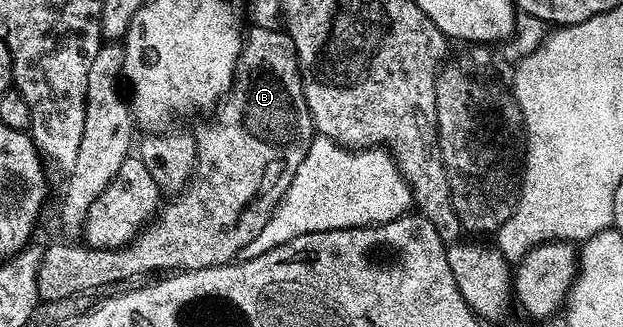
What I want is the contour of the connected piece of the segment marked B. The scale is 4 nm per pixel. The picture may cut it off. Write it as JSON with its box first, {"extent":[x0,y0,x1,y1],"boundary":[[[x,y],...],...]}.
{"extent":[37,27,315,302],"boundary":[[[253,27],[250,30],[250,33],[248,30],[247,36],[243,41],[247,52],[237,60],[237,76],[233,78],[232,87],[216,106],[215,112],[212,114],[212,116],[214,115],[213,121],[209,121],[206,125],[201,125],[198,129],[195,129],[197,162],[195,163],[195,171],[184,189],[172,199],[166,200],[160,206],[159,212],[154,216],[153,220],[148,222],[132,241],[128,241],[127,244],[121,245],[117,249],[90,249],[84,243],[65,243],[69,245],[53,245],[50,249],[46,248],[42,252],[41,262],[37,268],[37,296],[42,302],[65,301],[68,297],[75,296],[76,293],[89,293],[92,289],[99,288],[100,285],[113,285],[116,281],[125,281],[128,277],[141,277],[144,273],[158,272],[157,274],[160,274],[162,271],[184,271],[187,269],[206,269],[216,265],[228,265],[240,254],[243,247],[247,247],[247,243],[251,243],[251,239],[255,239],[255,235],[259,235],[259,231],[263,231],[267,219],[271,219],[271,215],[277,209],[278,203],[283,199],[287,187],[291,187],[291,179],[295,179],[295,171],[299,171],[299,163],[303,163],[303,159],[311,147],[315,130],[313,120],[311,119],[311,111],[307,107],[307,99],[303,95],[301,69],[297,66],[297,52],[293,46],[293,40],[289,38],[288,33],[280,28],[265,30]]]}

